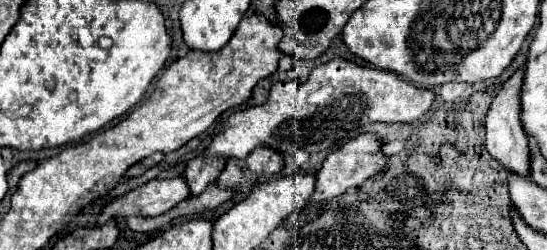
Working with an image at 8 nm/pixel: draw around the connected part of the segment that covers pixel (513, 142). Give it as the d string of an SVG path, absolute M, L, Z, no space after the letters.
M523 67L505 83L505 87L501 89L501 93L493 99L489 111L487 111L487 119L485 119L485 129L487 129L487 151L513 175L531 179L531 169L529 169L529 139L521 129L521 121L519 121L519 89L521 89L521 81L523 81Z

